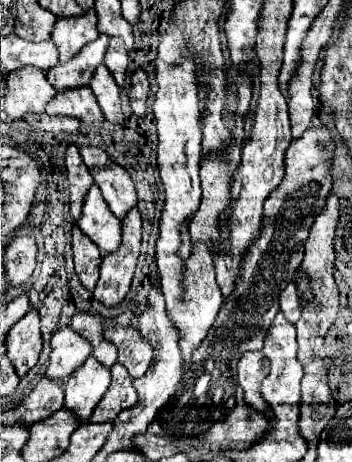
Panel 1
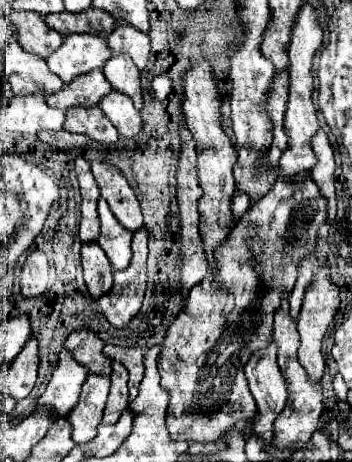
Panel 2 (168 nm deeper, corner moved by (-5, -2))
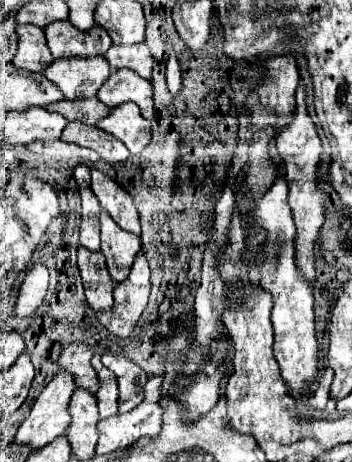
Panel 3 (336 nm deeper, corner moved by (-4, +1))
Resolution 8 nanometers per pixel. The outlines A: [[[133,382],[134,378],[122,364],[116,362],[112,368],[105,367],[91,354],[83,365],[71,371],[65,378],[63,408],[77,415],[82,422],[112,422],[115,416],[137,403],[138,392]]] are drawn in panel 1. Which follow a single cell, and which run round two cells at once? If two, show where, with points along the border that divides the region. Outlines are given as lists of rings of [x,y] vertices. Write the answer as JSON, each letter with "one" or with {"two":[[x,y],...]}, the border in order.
{"A":{"two":[[111,368],[111,380],[108,389],[95,405],[86,419],[87,421]]}}

